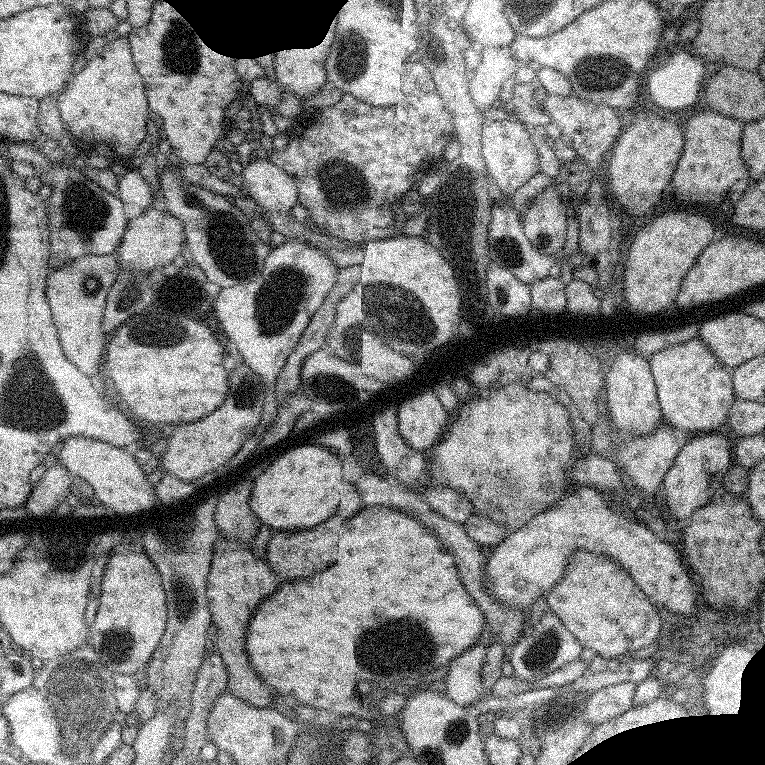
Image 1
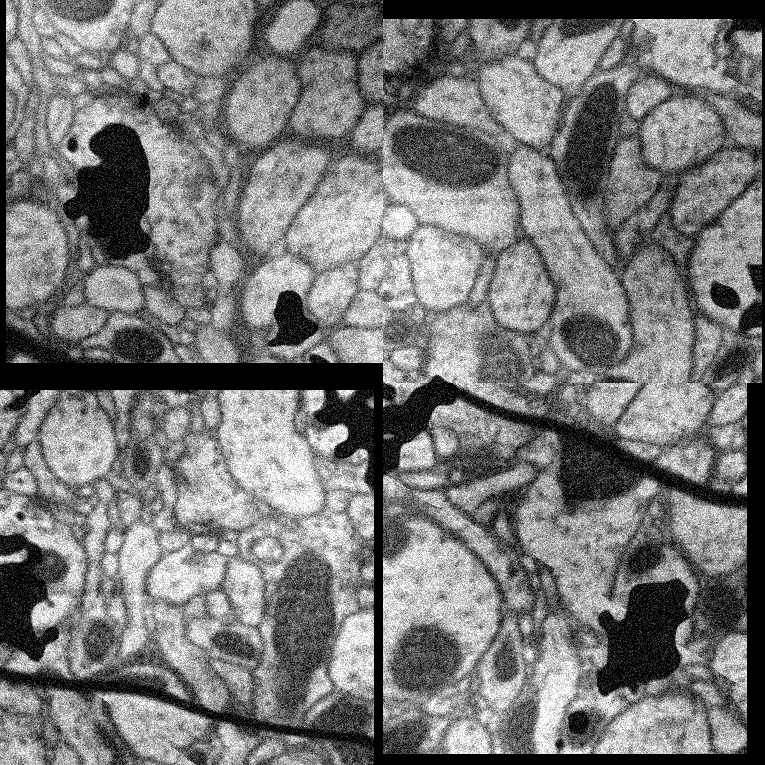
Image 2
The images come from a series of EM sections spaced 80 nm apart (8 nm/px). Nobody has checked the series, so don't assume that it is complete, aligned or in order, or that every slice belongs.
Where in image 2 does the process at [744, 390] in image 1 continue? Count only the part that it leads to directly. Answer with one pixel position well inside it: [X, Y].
[734, 403]

